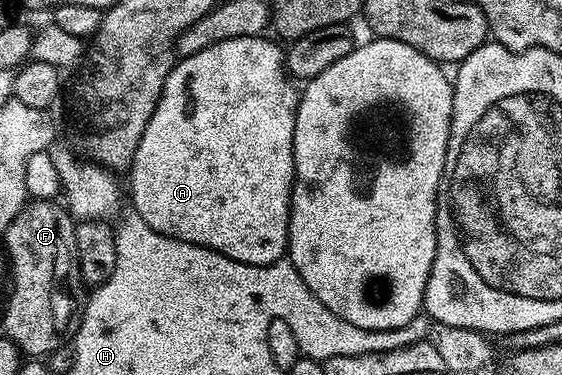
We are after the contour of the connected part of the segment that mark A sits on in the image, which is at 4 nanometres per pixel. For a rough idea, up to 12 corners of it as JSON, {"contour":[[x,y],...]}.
{"contour":[[267,36],[180,58],[134,152],[150,228],[288,248],[298,90]]}

